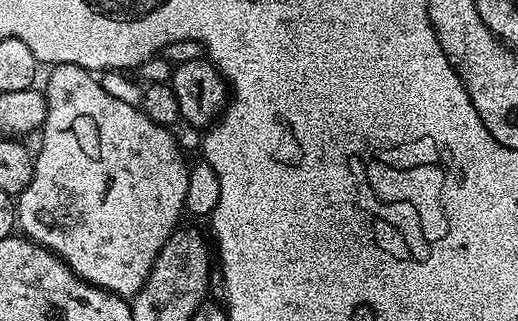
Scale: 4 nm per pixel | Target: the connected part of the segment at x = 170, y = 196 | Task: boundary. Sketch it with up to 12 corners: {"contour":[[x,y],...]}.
{"contour":[[57,64],[18,228],[115,296],[181,223],[163,124]]}

